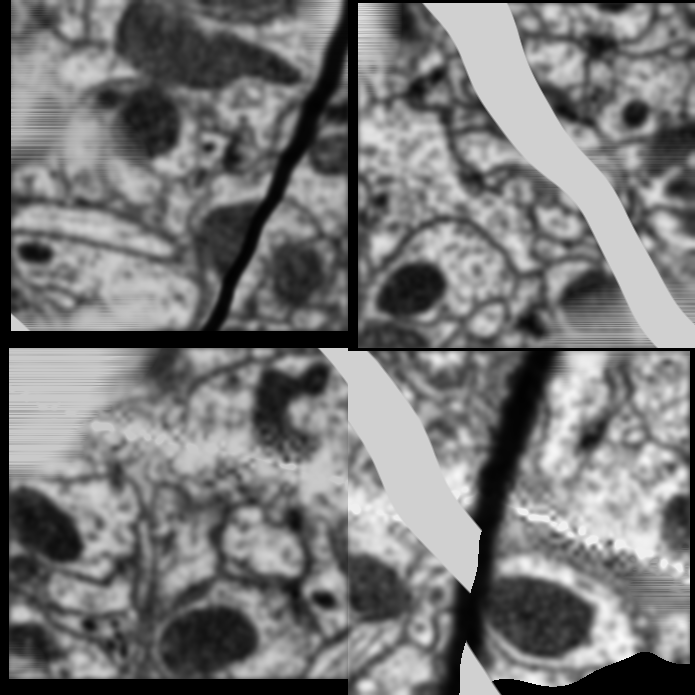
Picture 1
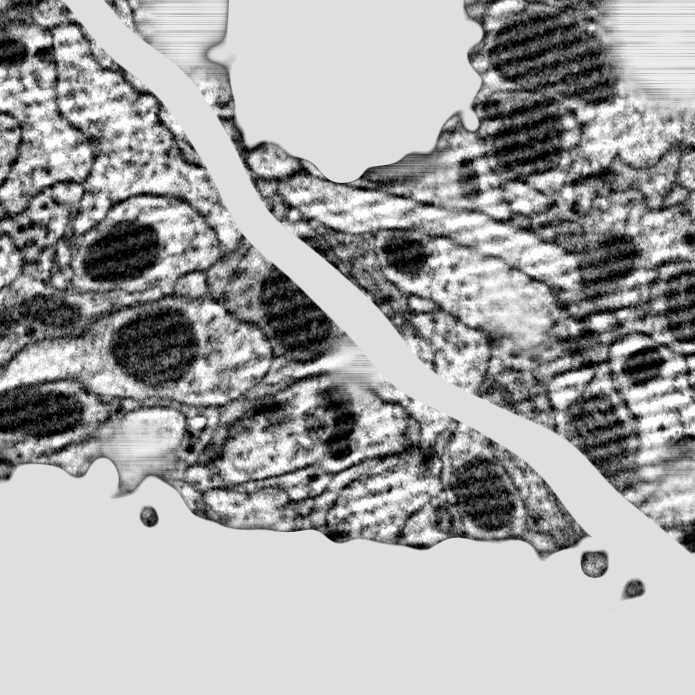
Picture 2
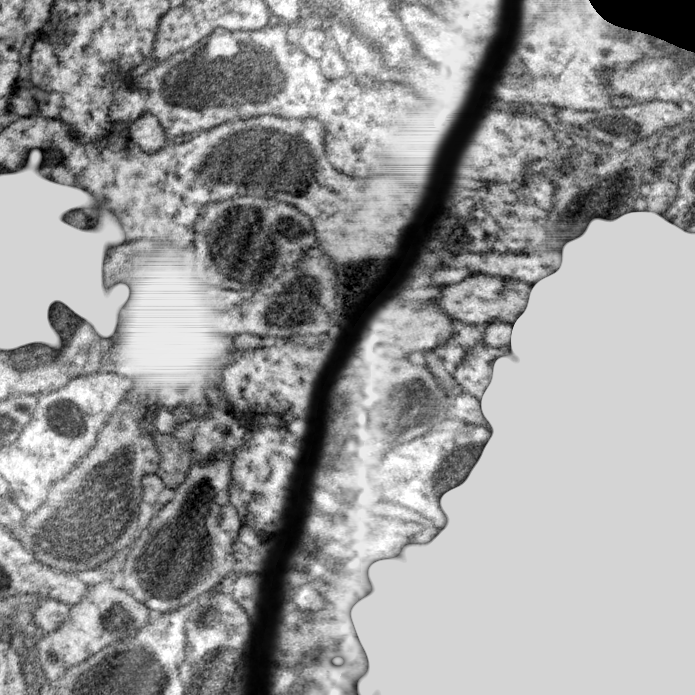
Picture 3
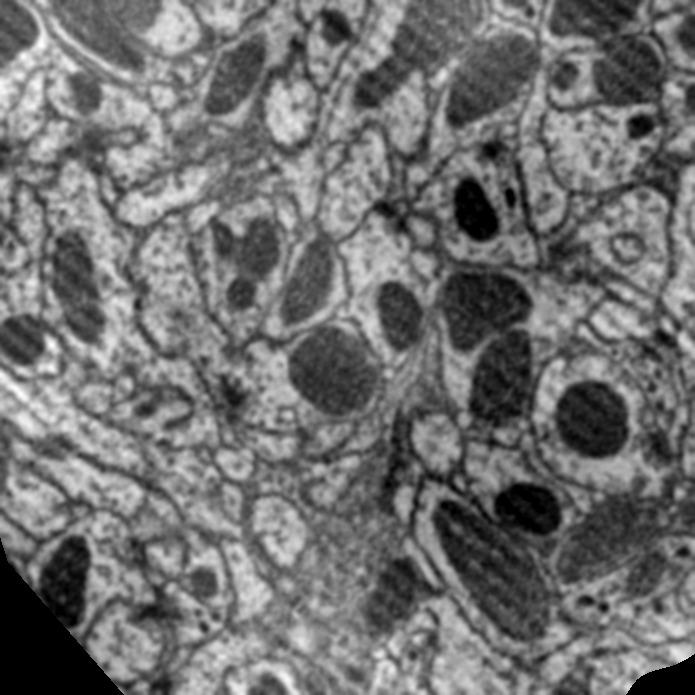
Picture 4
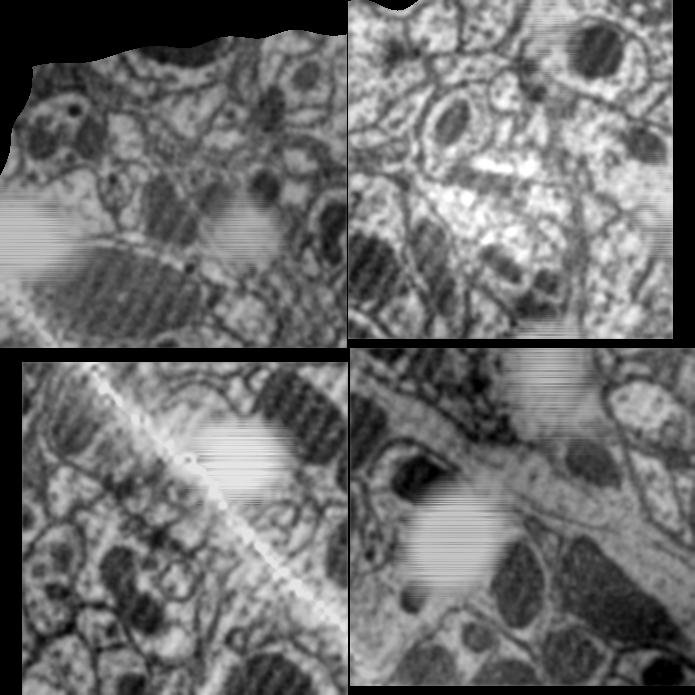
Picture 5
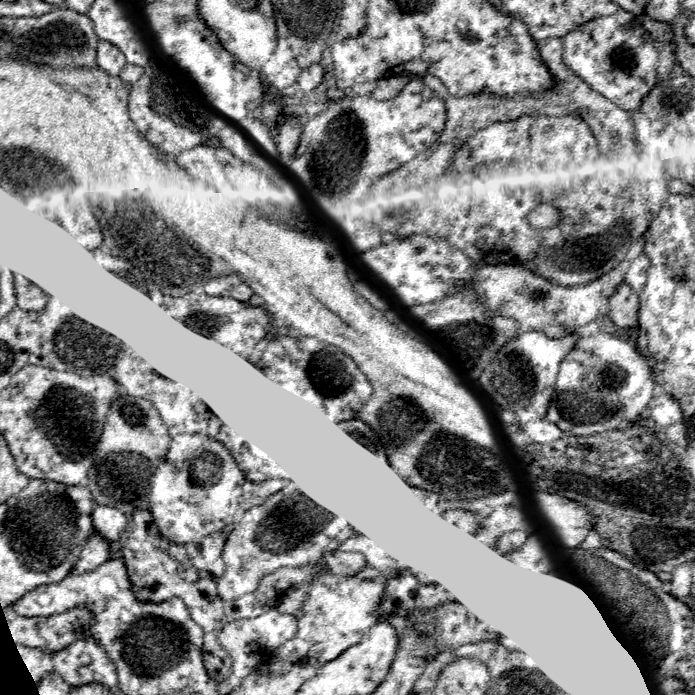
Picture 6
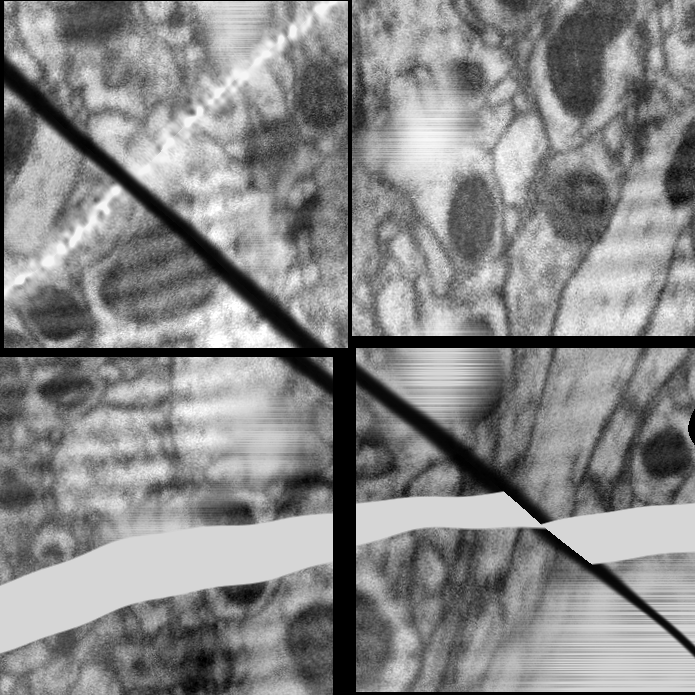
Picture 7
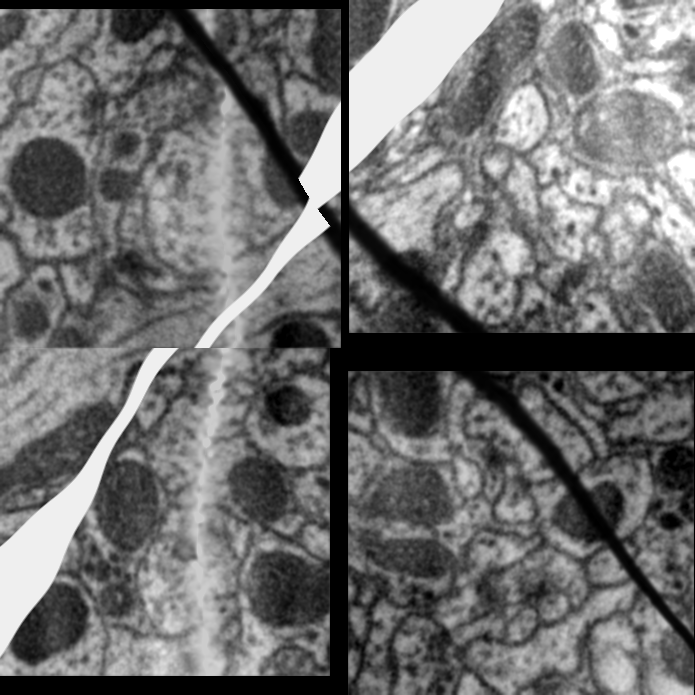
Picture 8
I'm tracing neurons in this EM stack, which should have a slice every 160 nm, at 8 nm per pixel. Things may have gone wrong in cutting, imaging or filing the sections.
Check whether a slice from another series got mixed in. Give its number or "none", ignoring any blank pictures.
7

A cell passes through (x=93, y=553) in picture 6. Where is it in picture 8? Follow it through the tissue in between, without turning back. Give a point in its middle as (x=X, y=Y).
(x=321, y=543)

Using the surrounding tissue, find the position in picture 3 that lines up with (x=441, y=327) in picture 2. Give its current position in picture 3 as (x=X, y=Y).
(x=285, y=451)

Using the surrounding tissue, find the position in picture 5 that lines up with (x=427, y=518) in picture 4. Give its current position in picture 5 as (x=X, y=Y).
(x=217, y=275)

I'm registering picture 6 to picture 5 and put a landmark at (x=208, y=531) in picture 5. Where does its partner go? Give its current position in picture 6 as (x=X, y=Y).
(x=342, y=644)

